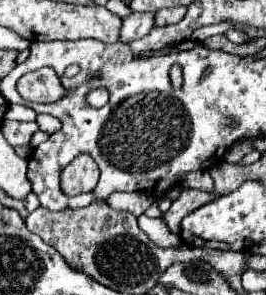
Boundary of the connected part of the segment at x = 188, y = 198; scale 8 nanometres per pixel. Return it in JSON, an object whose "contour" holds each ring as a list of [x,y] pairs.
{"contour":[[[184,189],[182,195],[172,203],[172,207],[164,213],[164,221],[174,233],[180,233],[180,221],[184,215],[192,213],[194,209],[210,203],[214,199],[214,193],[200,191],[200,189]]]}

